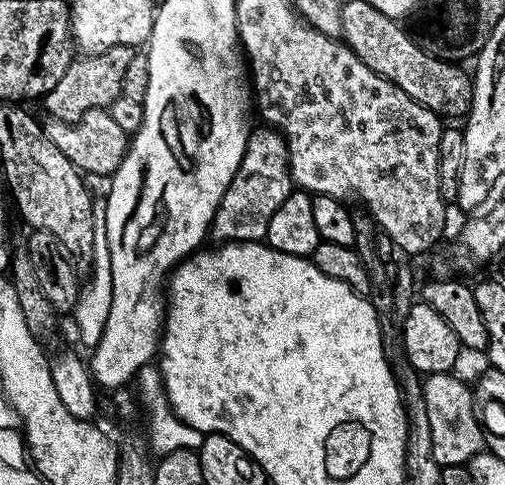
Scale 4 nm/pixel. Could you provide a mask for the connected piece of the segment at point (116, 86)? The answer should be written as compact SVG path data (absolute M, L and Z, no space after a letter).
M114 46L105 48L105 52L100 54L76 57L69 64L69 68L65 68L65 76L61 76L61 80L57 80L57 85L43 95L41 105L48 110L46 113L50 117L68 124L85 116L85 112L90 110L110 108L121 96L122 81L128 70L129 60L135 53L130 46Z

